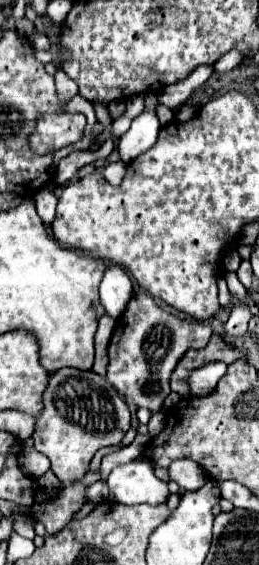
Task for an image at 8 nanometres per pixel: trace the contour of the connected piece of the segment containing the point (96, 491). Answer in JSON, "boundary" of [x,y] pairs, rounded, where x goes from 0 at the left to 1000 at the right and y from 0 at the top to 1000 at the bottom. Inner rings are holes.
{"boundary":[[[375,851],[336,862],[328,883],[340,888],[378,890],[413,883],[421,878],[421,864],[405,851]]]}

